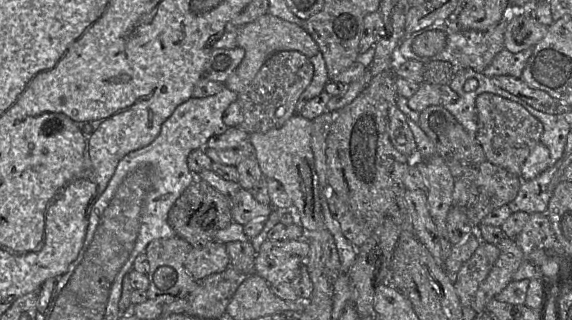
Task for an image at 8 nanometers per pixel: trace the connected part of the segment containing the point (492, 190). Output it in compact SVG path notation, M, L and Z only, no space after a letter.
M430 106L420 113L418 122L422 131L432 140L436 153L449 168L454 180L452 207L467 215L473 227L492 211L512 202L520 189L522 179L506 169L491 163L476 137L470 135L443 106Z

